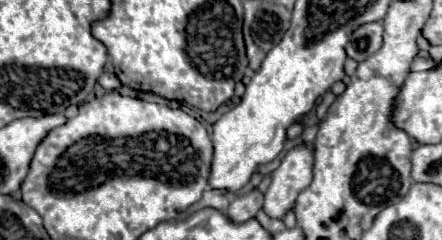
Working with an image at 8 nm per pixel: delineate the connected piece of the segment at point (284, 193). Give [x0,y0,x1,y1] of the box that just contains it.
[264,146,314,218]

